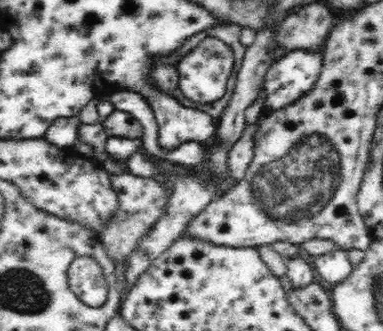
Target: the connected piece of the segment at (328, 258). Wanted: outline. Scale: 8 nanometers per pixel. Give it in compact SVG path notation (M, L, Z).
M337 248L327 254L310 257L310 261L316 278L323 278L327 283L330 282L333 285L347 278L354 268L349 262L347 251Z

